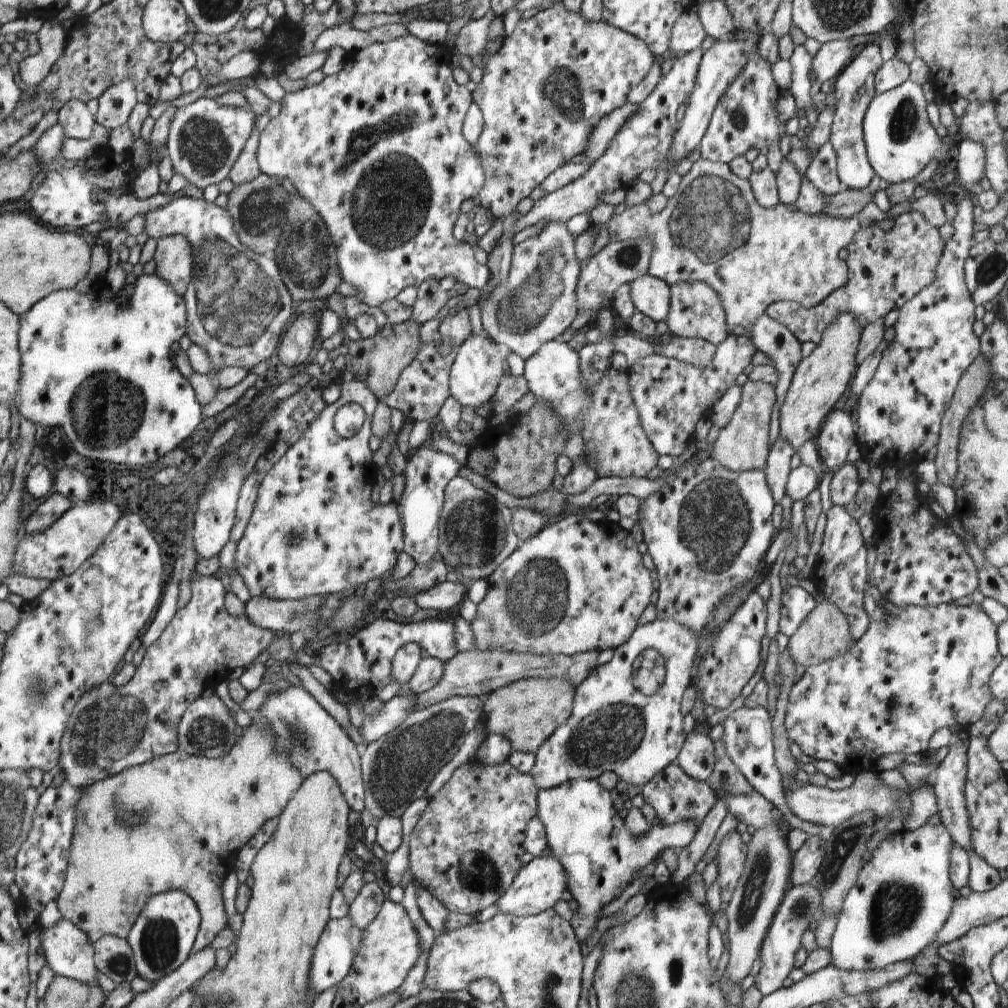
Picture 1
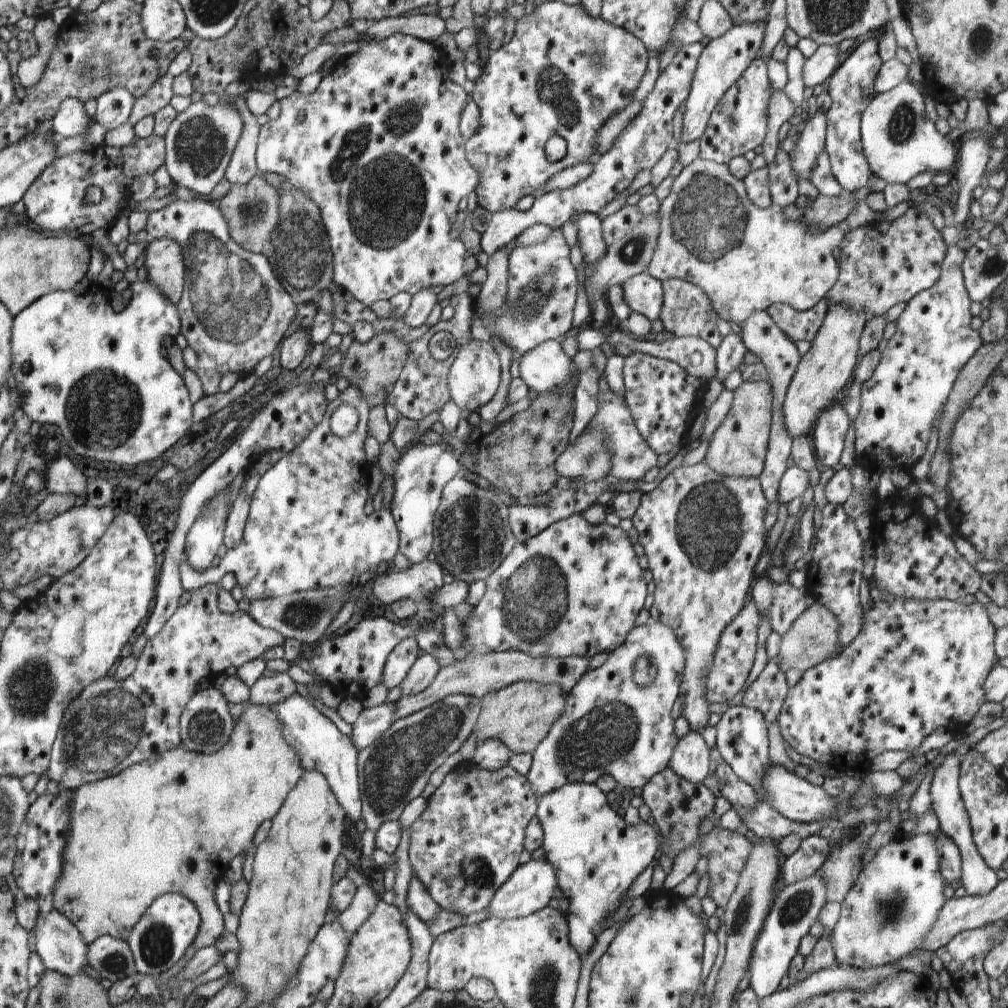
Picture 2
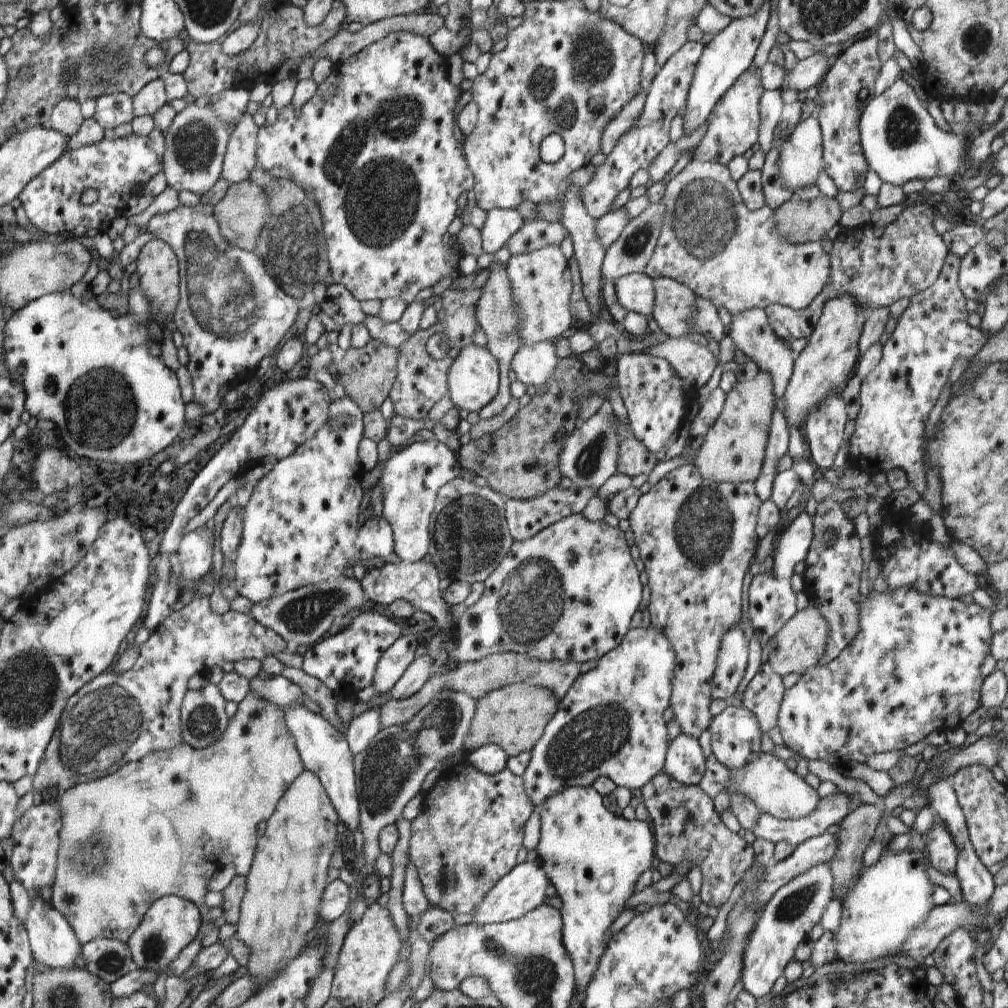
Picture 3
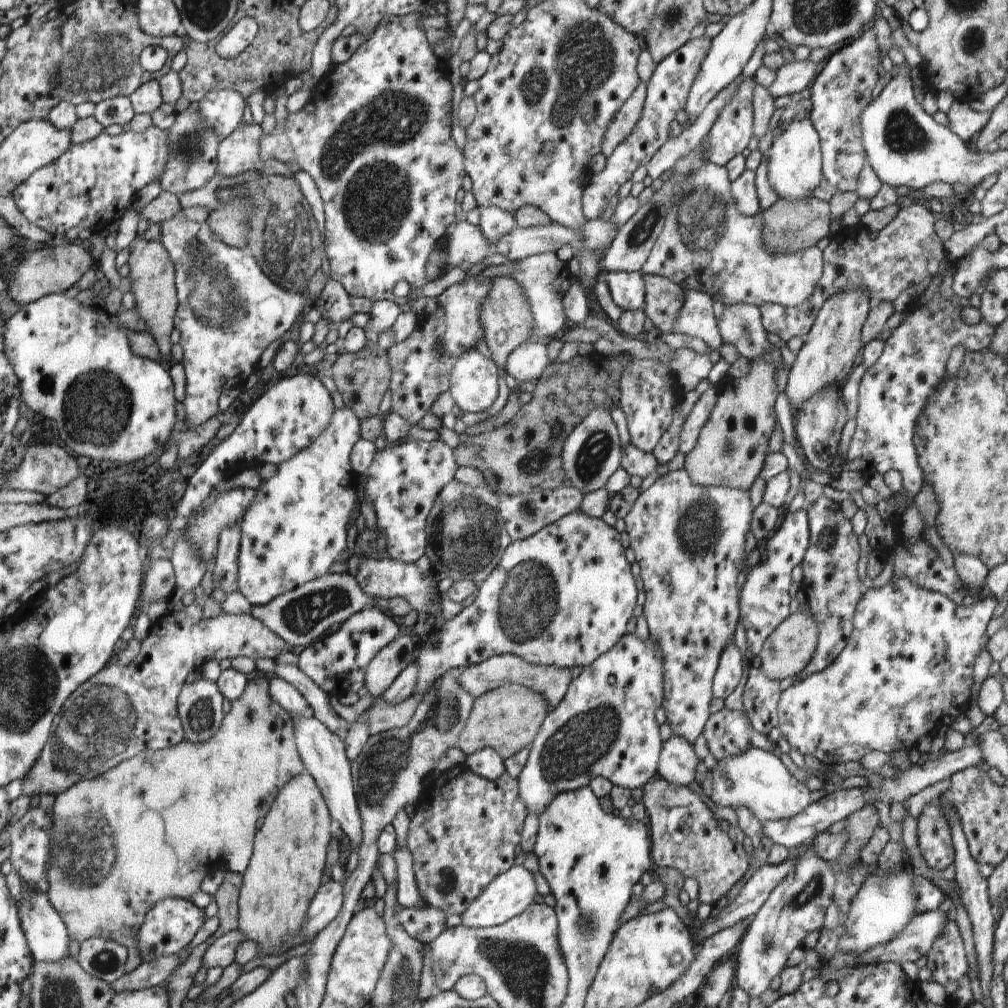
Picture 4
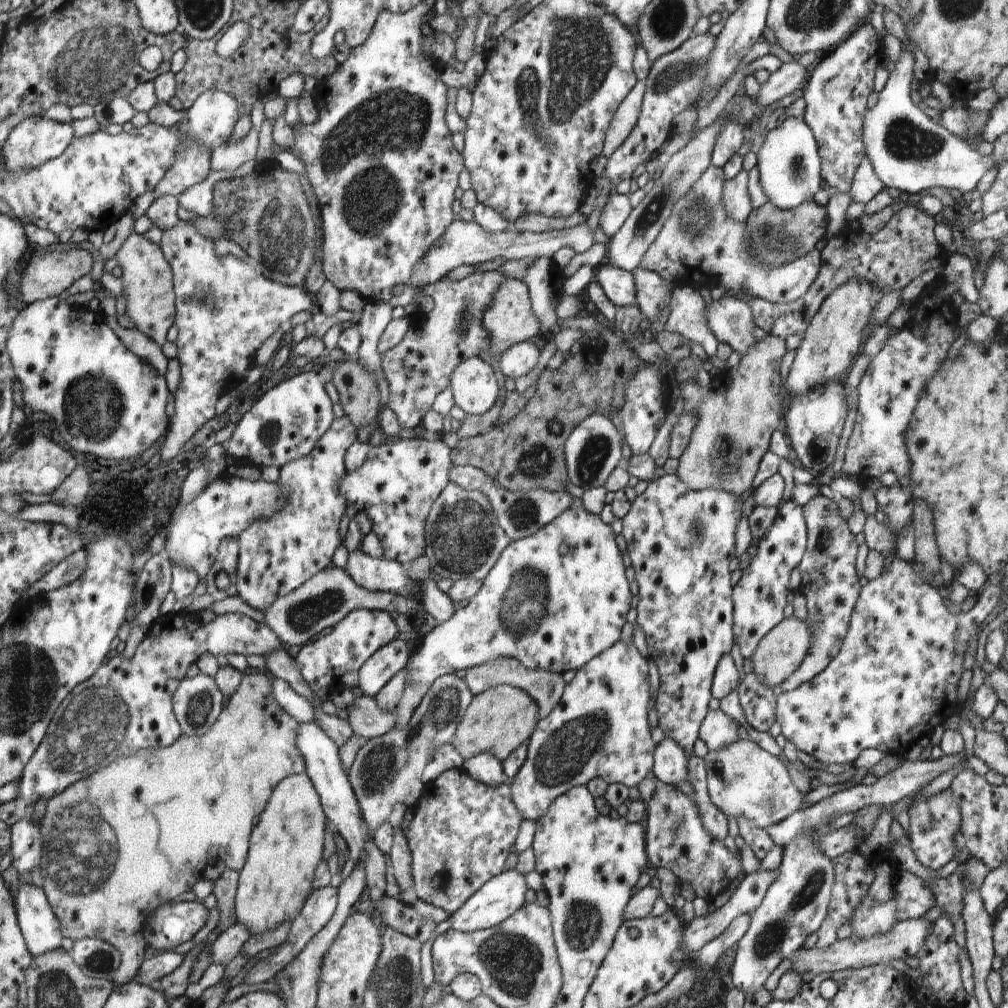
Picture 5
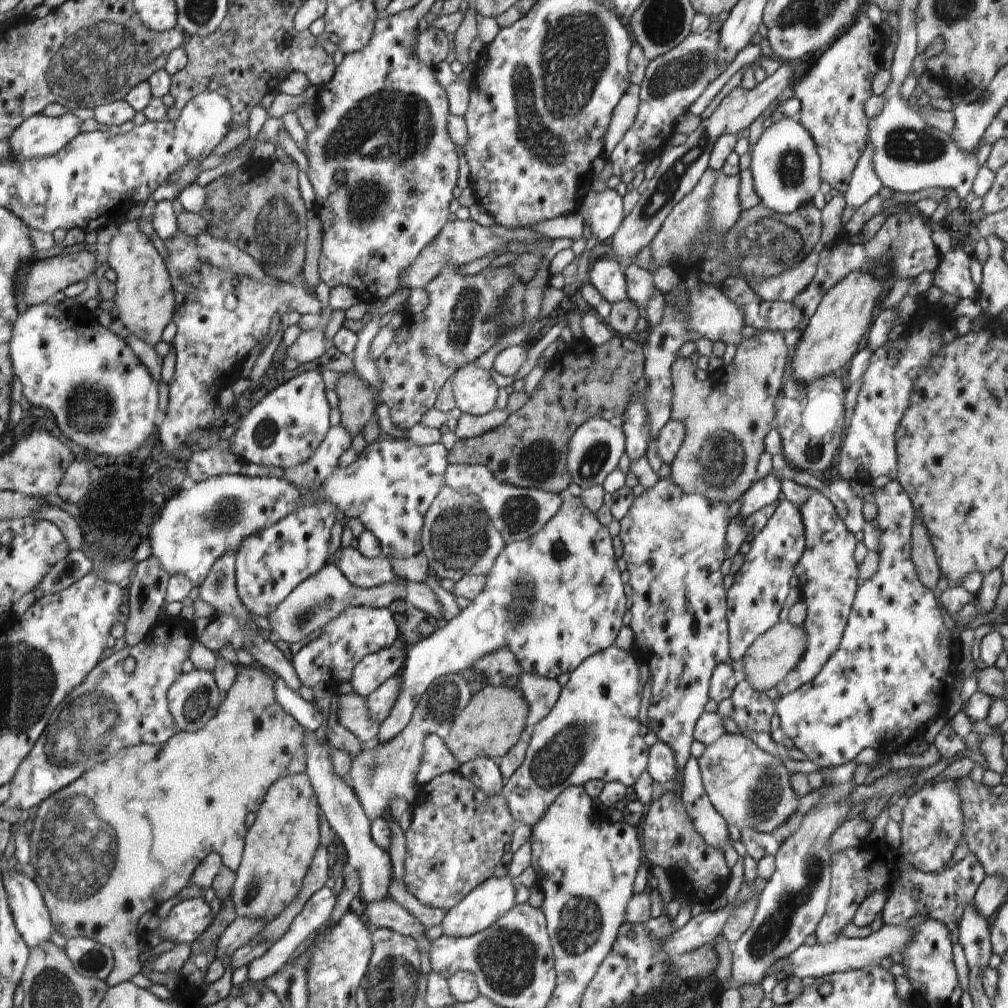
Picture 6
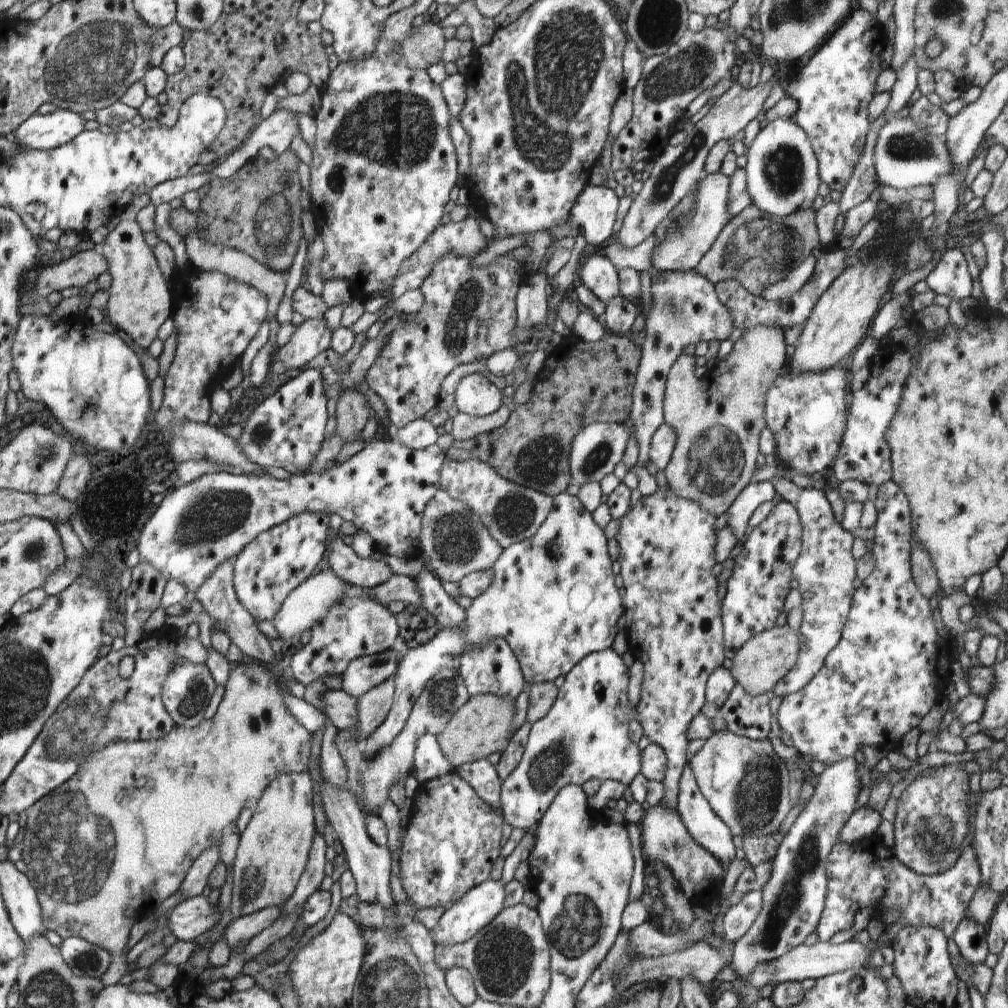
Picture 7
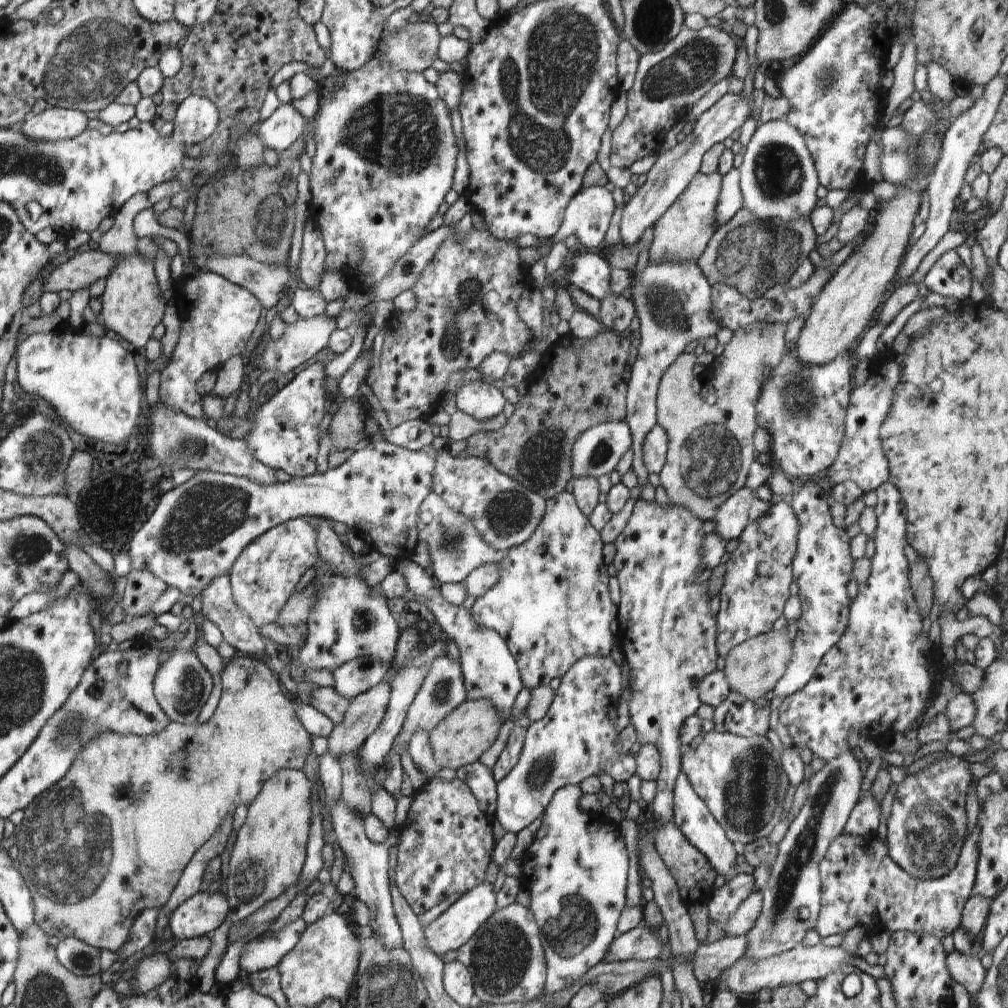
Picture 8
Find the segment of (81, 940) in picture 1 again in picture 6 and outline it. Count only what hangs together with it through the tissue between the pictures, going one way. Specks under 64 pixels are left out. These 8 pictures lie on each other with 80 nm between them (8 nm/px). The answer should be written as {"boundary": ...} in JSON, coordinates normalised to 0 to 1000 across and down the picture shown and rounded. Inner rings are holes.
{"boundary":[[[15,862],[8,867],[2,866],[2,875],[5,875],[14,915],[17,915],[21,930],[29,940],[50,934],[50,927],[54,924],[53,916],[37,876]]]}

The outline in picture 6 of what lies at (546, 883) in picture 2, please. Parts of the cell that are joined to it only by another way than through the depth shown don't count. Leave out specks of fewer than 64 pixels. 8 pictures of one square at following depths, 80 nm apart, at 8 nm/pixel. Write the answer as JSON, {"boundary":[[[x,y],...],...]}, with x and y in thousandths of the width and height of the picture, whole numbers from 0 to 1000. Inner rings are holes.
{"boundary":[[[506,870],[483,871],[476,879],[467,883],[456,895],[446,902],[438,915],[439,928],[443,930],[465,930],[488,919],[499,907],[512,898],[510,876]]]}

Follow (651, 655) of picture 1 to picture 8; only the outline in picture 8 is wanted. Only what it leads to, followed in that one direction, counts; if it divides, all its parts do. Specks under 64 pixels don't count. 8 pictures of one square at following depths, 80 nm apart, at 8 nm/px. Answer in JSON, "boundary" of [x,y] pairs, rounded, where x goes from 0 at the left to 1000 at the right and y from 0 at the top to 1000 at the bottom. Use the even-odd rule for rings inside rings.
{"boundary":[[[579,651],[560,669],[558,678],[545,706],[534,715],[528,715],[521,730],[517,750],[506,767],[493,777],[491,813],[503,826],[515,827],[542,805],[550,788],[563,779],[575,779],[581,772],[601,767],[610,776],[621,776],[631,768],[631,749],[613,746],[614,728],[611,724],[613,700],[617,688],[616,663],[603,651]]]}

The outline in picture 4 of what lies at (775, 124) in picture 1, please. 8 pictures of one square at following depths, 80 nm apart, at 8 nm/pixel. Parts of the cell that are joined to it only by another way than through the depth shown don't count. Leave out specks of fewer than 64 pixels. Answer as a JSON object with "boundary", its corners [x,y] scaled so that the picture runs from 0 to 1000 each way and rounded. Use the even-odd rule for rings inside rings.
{"boundary":[[[748,77],[740,78],[731,87],[726,99],[714,110],[710,121],[703,128],[700,139],[696,141],[699,159],[709,164],[719,166],[720,162],[734,153],[742,145],[744,136],[747,135],[747,85]]]}

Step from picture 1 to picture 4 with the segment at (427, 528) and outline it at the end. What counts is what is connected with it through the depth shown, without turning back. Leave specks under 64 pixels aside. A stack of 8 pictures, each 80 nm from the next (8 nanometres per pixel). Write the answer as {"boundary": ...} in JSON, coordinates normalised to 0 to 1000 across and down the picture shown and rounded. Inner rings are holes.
{"boundary":[[[406,434],[392,442],[385,441],[380,446],[373,446],[369,459],[365,462],[363,468],[356,472],[356,483],[354,485],[359,498],[366,496],[371,502],[374,526],[380,531],[382,545],[387,550],[387,555],[409,561],[422,550],[424,539],[422,522],[425,511],[442,480],[452,474],[454,463],[452,447],[437,436],[416,438]]]}

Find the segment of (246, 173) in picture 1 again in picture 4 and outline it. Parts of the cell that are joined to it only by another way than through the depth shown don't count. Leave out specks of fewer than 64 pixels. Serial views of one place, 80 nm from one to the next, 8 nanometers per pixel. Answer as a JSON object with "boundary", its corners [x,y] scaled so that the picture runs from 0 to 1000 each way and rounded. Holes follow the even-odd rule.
{"boundary":[[[238,122],[216,144],[214,154],[215,171],[223,175],[234,175],[258,164],[257,141],[261,129],[257,123]]]}

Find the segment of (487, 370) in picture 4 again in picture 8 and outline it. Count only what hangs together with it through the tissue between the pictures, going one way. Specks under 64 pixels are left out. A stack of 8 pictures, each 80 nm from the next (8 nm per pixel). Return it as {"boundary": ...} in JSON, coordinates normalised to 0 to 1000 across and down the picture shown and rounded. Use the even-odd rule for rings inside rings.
{"boundary":[[[479,376],[465,378],[456,383],[449,394],[454,408],[472,417],[484,417],[499,409],[503,397],[497,387],[492,386],[489,381],[483,381]]]}

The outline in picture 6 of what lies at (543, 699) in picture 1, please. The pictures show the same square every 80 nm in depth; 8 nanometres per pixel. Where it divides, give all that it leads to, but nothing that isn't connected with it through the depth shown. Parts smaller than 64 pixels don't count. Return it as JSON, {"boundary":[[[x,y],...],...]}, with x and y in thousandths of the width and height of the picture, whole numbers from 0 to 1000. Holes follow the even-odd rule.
{"boundary":[[[478,681],[467,690],[467,694],[454,708],[440,738],[456,757],[463,757],[472,751],[497,753],[513,737],[521,723],[525,698],[514,681],[509,684],[496,681]]]}

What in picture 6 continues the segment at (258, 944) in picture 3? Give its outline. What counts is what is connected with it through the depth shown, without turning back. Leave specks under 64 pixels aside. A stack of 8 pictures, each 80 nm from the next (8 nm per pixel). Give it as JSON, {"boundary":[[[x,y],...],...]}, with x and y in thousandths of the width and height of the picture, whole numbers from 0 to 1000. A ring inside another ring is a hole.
{"boundary":[[[304,766],[288,767],[272,775],[263,788],[263,794],[254,805],[252,816],[244,826],[240,852],[233,864],[233,874],[229,881],[230,893],[236,910],[249,912],[258,910],[266,915],[275,910],[283,899],[290,897],[292,890],[298,886],[300,874],[317,838],[315,796],[312,790],[313,785],[308,780],[309,776],[310,773]]]}

